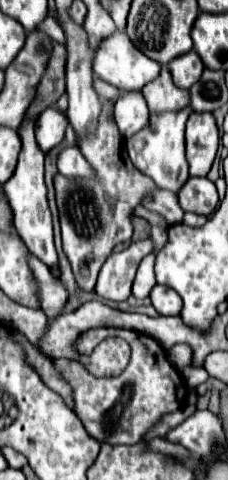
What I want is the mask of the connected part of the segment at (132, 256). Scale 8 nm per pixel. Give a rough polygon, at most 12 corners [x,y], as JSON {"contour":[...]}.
{"contour":[[148,238],[110,254],[96,294],[124,302],[140,260],[154,250]]}

